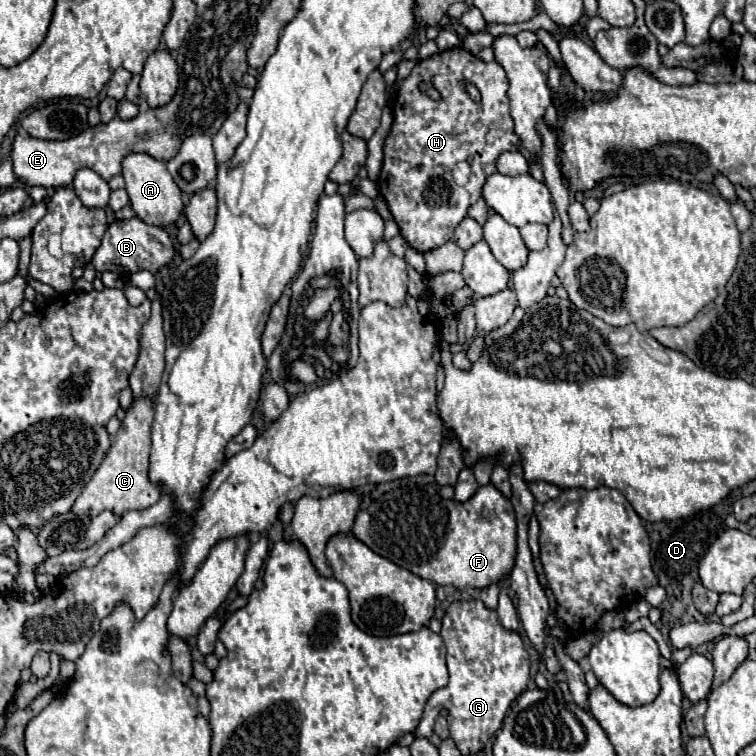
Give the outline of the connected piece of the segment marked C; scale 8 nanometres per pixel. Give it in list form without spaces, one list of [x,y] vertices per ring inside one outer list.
[[[150,398],[134,400],[132,408],[126,412],[126,418],[120,424],[120,430],[98,466],[92,480],[82,488],[72,512],[76,516],[98,516],[102,510],[112,510],[116,516],[122,516],[128,510],[144,510],[156,504],[162,496],[158,484],[148,480],[148,450],[150,450],[150,426],[154,416],[154,402]]]

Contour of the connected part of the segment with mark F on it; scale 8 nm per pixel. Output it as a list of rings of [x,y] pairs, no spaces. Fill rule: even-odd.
[[[434,484],[424,486],[400,486],[396,490],[390,490],[364,510],[358,512],[352,534],[362,540],[370,550],[376,554],[388,558],[390,562],[414,572],[420,578],[426,578],[430,582],[436,582],[440,586],[456,586],[456,588],[486,588],[492,582],[502,580],[512,564],[516,554],[516,516],[510,500],[502,496],[500,490],[496,490],[492,484],[480,486],[472,500],[468,502],[456,502],[456,500],[444,500],[434,490]]]

